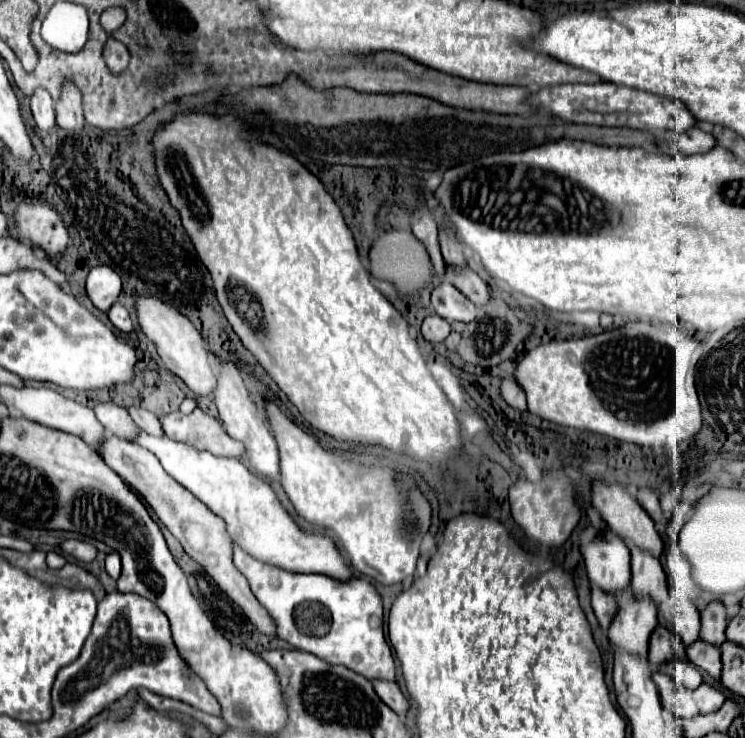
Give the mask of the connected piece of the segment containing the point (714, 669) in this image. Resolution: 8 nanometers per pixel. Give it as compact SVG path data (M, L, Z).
M698 640L698 642L694 642L694 646L688 646L686 652L688 652L688 660L694 666L706 670L714 680L720 680L720 672L722 672L720 648L706 646L706 642Z

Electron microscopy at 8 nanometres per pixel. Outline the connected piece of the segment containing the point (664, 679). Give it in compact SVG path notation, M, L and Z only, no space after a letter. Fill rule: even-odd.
M654 670L652 676L650 676L658 688L658 694L660 694L660 700L662 700L662 706L670 712L674 712L676 716L682 716L682 718L692 718L692 716L698 716L698 708L694 706L694 700L690 696L690 706L682 706L676 698L676 688L674 688L674 678L670 678L670 674L664 674L664 672L658 672Z

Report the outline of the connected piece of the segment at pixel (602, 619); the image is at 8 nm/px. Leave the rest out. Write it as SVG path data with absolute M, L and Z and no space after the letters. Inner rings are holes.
M592 586L592 608L594 608L594 614L598 618L600 628L606 632L614 614L618 612L616 598L612 594L606 594L606 592L598 590L596 586Z

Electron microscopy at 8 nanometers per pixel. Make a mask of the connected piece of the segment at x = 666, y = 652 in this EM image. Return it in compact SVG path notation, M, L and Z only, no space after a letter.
M658 626L650 638L648 662L652 666L662 666L670 660L674 660L674 650L670 646L670 630L664 626Z

